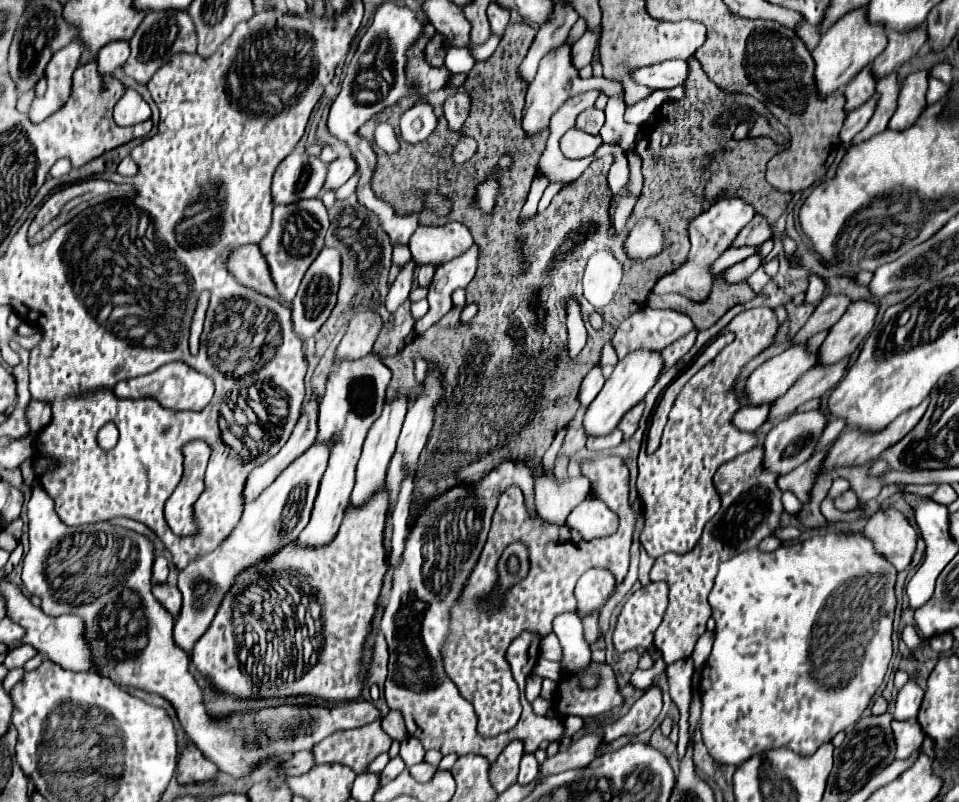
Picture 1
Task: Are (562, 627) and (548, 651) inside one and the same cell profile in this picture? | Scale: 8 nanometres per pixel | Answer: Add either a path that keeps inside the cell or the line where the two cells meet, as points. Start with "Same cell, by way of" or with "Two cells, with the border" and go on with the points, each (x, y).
Two cells, with the border (552, 632), (555, 633), (555, 635), (557, 636), (557, 639), (559, 640), (562, 649), (562, 657), (560, 662)

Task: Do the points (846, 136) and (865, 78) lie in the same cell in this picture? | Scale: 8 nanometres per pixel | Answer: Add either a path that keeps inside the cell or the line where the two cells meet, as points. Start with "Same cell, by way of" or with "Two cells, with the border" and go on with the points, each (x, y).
Two cells, with the border (848, 112), (860, 107), (865, 101), (868, 101), (876, 94)

